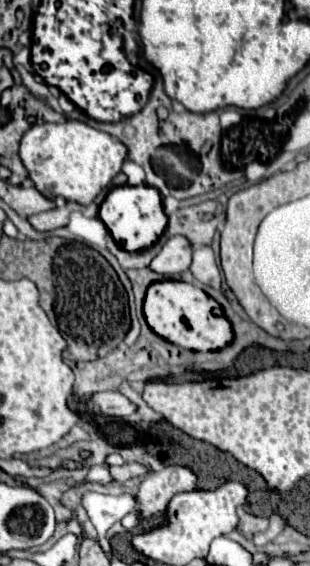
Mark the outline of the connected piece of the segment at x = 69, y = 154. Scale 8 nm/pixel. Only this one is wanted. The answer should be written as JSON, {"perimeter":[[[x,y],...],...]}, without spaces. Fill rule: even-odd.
{"perimeter":[[[66,120],[62,124],[32,126],[20,142],[20,158],[30,172],[34,186],[44,196],[64,196],[82,206],[90,204],[102,188],[120,172],[128,148],[114,136],[88,126],[82,120]]]}

